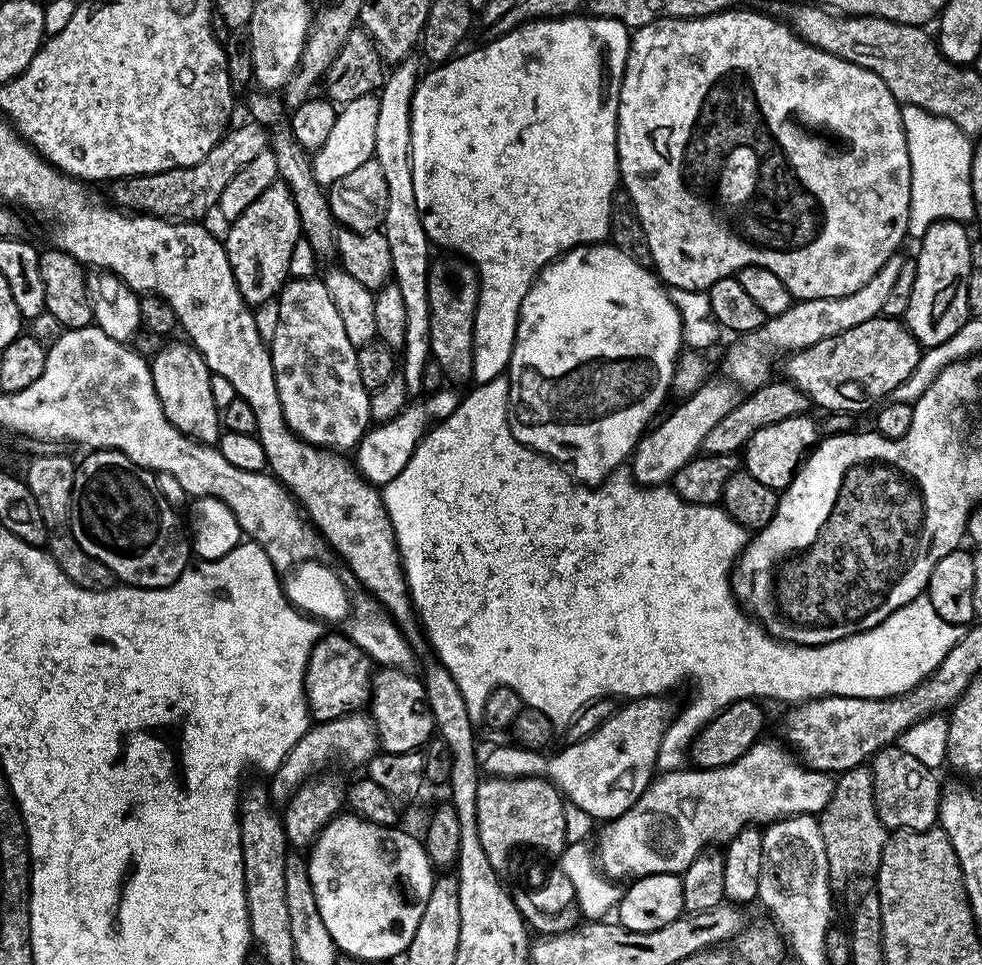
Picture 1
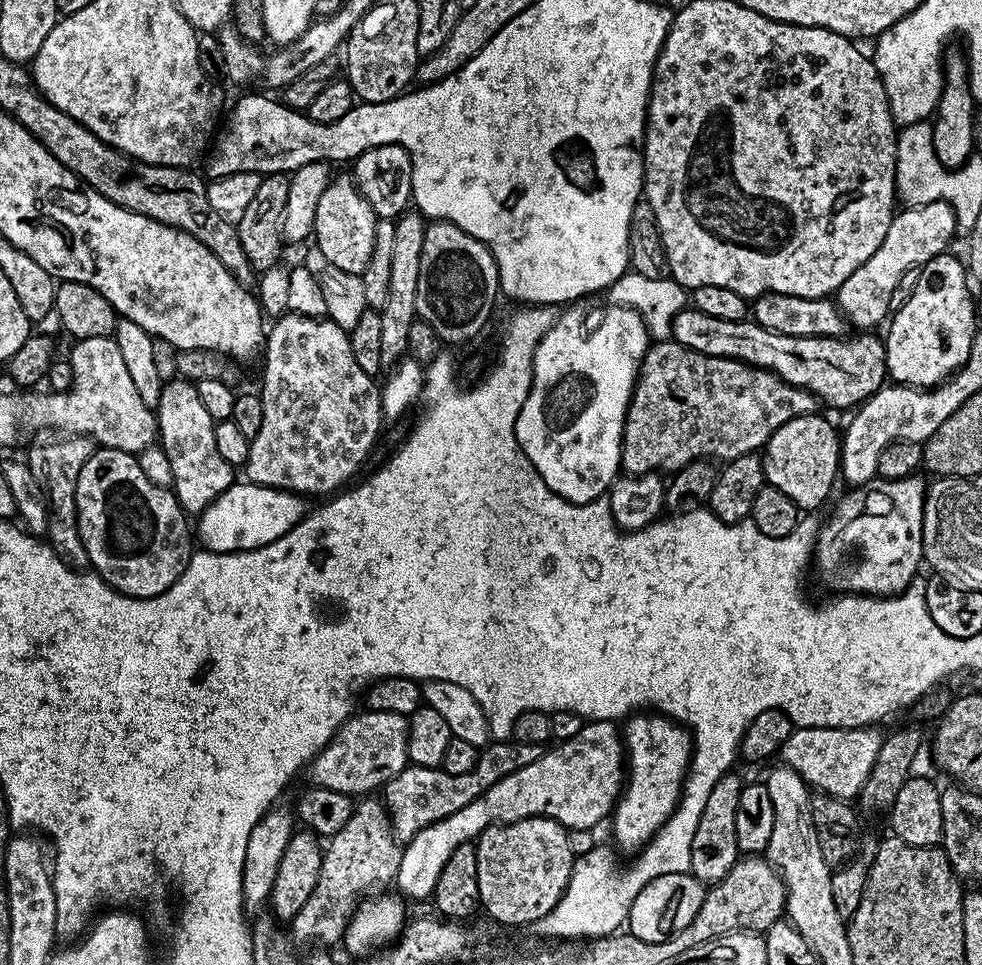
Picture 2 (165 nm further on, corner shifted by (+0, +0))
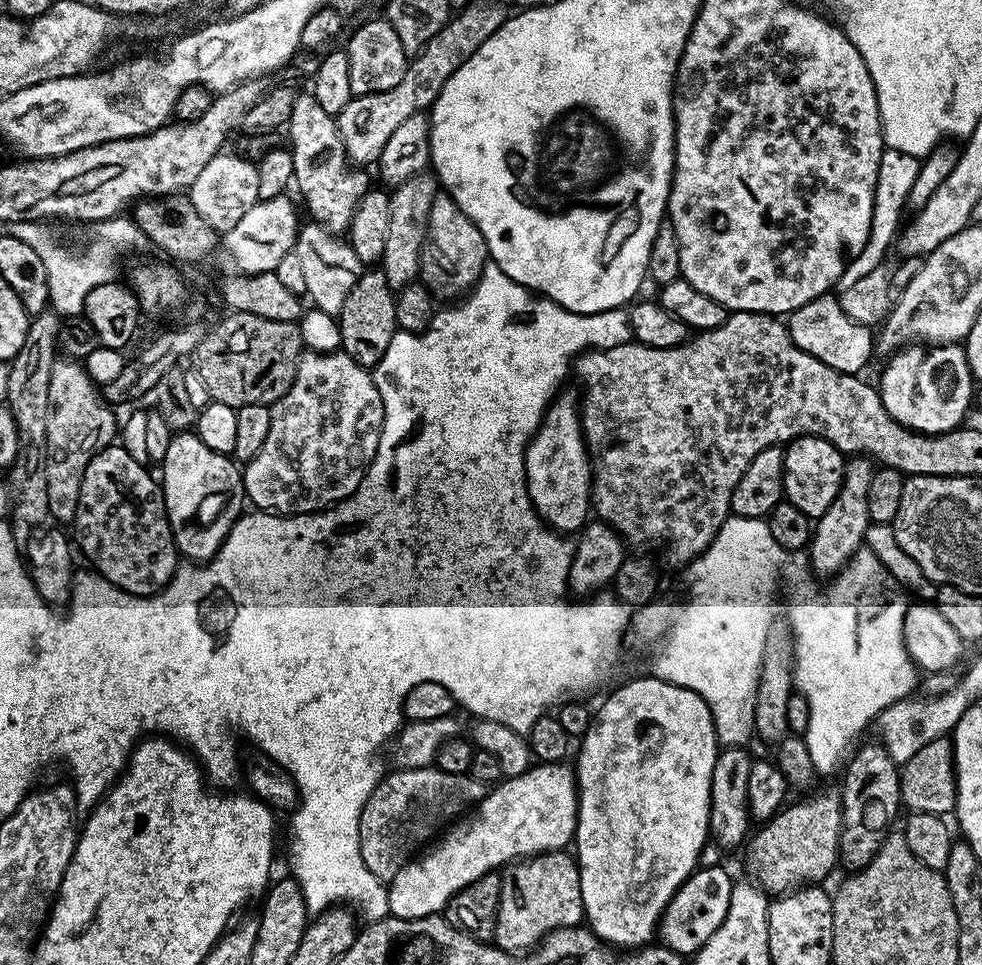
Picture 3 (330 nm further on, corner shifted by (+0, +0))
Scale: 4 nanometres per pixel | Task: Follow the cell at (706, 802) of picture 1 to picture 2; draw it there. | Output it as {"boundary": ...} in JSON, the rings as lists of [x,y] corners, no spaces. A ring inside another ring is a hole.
{"boundary":[[[879,727],[867,728],[796,728],[780,747],[778,756],[787,767],[793,768],[800,775],[809,789],[825,796],[833,796],[835,800],[852,802],[859,797],[866,778],[870,778],[870,770],[874,768],[874,758],[878,758],[878,750],[882,739]]]}

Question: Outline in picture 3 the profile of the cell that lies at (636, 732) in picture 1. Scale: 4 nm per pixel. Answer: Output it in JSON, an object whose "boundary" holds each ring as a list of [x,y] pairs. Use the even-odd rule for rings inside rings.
{"boundary":[[[564,762],[558,764],[537,763],[527,772],[501,780],[476,805],[471,815],[453,823],[439,837],[441,840],[437,848],[429,847],[419,858],[409,860],[406,867],[398,870],[396,877],[387,885],[387,911],[393,916],[407,920],[435,916],[443,913],[444,908],[448,905],[448,900],[454,898],[454,894],[458,894],[463,888],[470,886],[470,882],[482,878],[488,872],[503,869],[517,858],[539,856],[541,852],[558,852],[567,849],[573,843],[576,834],[577,795],[576,773]]]}

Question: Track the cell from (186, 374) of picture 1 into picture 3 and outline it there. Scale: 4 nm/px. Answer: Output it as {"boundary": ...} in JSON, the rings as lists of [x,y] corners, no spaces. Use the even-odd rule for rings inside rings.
{"boundary":[[[189,430],[173,435],[162,468],[164,505],[177,553],[188,562],[212,560],[224,545],[236,519],[245,511],[244,478],[237,461],[231,455],[210,450],[195,431]]]}

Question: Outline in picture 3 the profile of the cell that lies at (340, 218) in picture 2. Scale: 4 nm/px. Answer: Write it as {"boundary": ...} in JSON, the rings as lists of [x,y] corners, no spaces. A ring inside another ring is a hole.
{"boundary":[[[300,94],[297,95],[292,107],[292,113],[286,125],[287,132],[289,140],[287,143],[290,145],[294,162],[294,184],[295,187],[300,187],[300,192],[304,195],[304,204],[312,215],[309,217],[315,223],[321,224],[327,232],[347,233],[350,222],[354,218],[354,210],[358,210],[358,202],[362,202],[362,198],[369,192],[370,184],[368,184],[367,174],[364,173],[367,171],[350,163],[348,152],[340,140],[340,127],[336,125],[336,116],[322,110],[322,106],[318,106],[318,102],[310,94],[304,94],[304,96]]]}

